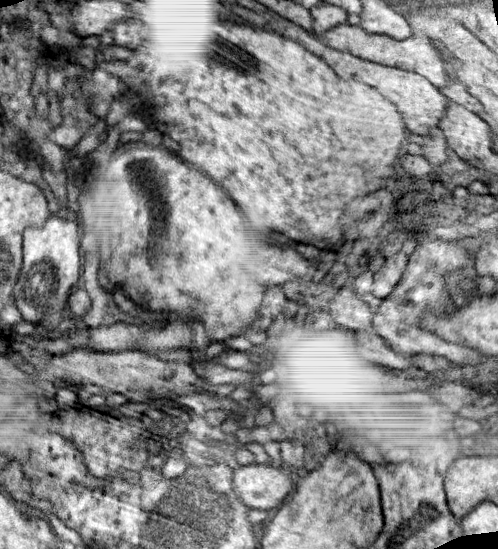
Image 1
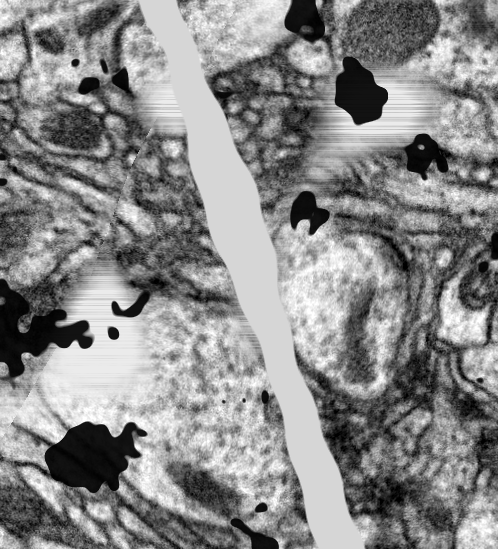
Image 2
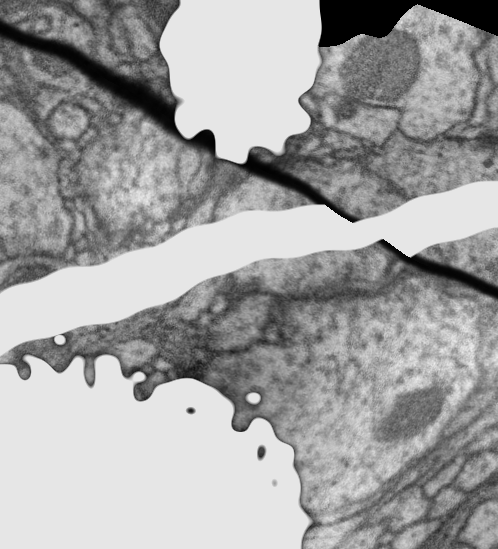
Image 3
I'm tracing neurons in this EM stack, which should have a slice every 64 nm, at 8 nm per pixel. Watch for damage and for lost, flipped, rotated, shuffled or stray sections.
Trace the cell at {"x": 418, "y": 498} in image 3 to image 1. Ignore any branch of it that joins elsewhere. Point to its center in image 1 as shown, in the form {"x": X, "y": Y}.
{"x": 322, "y": 16}

